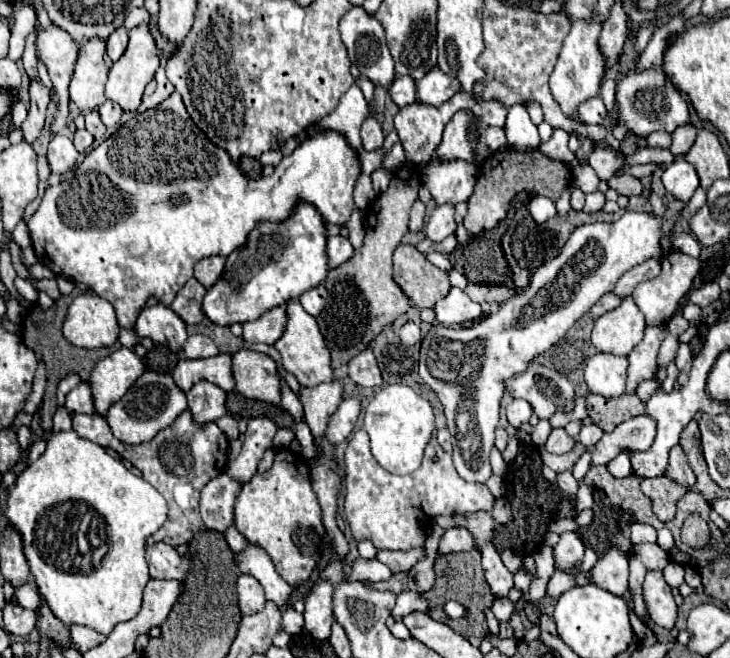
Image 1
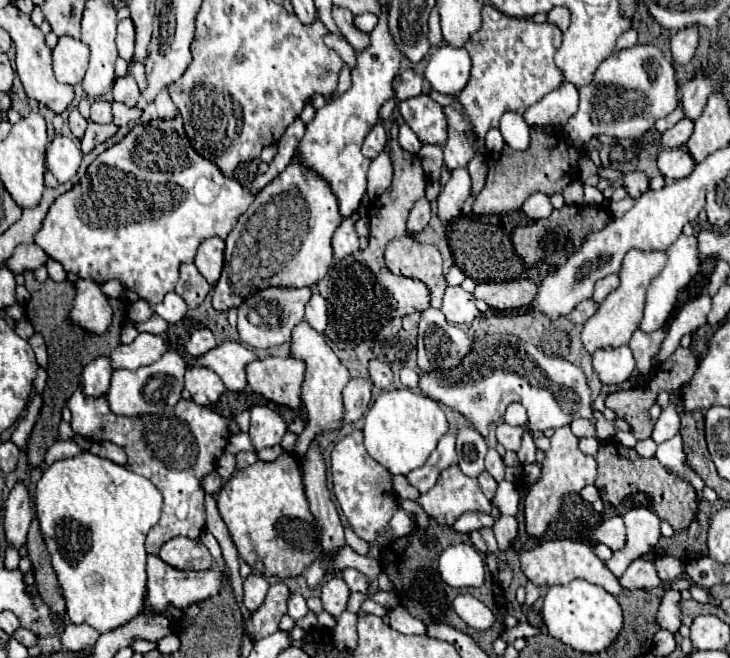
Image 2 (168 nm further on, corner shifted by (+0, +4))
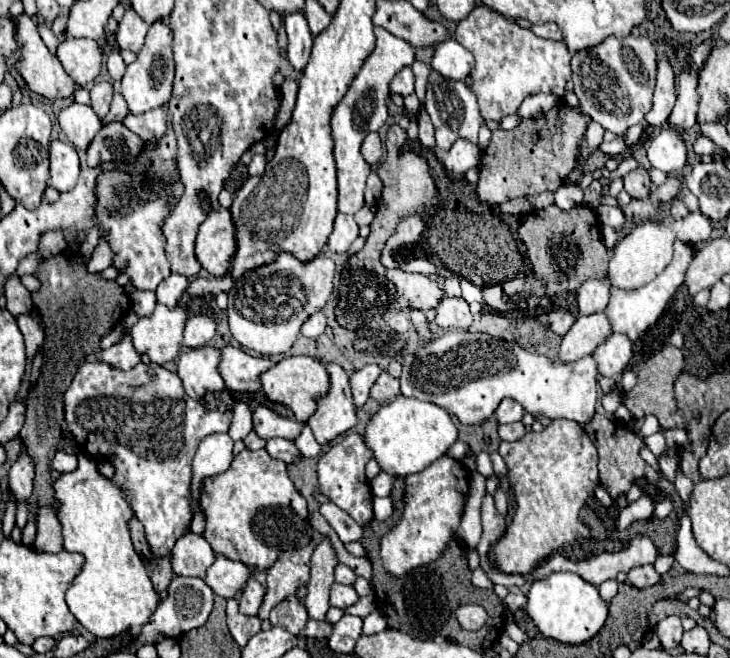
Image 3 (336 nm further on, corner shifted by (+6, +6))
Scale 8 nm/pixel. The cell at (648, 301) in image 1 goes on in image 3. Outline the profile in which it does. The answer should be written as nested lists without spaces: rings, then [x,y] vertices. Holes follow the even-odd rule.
[[[677,241],[677,243],[675,243],[673,261],[665,267],[663,273],[659,273],[659,275],[657,275],[653,281],[649,281],[647,285],[643,285],[643,287],[639,287],[639,289],[629,289],[629,291],[611,285],[611,289],[609,289],[609,303],[607,303],[607,311],[605,311],[605,313],[607,313],[607,319],[609,319],[609,323],[611,323],[611,331],[623,333],[623,335],[627,335],[631,341],[635,341],[641,333],[645,333],[645,331],[659,319],[659,315],[665,311],[665,307],[667,307],[667,303],[671,301],[673,293],[681,287],[683,275],[685,275],[687,267],[689,267],[693,255],[695,255],[693,247],[689,247],[689,245],[681,243],[681,241]]]

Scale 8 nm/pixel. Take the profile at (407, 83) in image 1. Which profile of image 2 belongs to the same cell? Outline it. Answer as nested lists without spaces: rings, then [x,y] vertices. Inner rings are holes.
[[[407,69],[399,75],[399,83],[395,87],[395,97],[399,101],[405,101],[405,99],[411,99],[411,97],[417,97],[423,93],[423,77],[417,75],[413,69]]]

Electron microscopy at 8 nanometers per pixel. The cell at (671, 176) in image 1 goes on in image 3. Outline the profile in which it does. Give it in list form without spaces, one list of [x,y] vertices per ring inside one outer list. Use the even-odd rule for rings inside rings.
[[[671,125],[661,127],[647,143],[647,157],[651,165],[663,173],[681,173],[687,159],[687,145],[681,131]]]

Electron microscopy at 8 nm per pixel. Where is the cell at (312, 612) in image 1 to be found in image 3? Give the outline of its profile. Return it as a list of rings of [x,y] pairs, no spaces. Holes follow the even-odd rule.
[[[335,583],[331,587],[331,605],[333,607],[339,607],[339,609],[345,609],[345,607],[351,607],[359,601],[359,595],[353,587],[349,585],[341,585],[341,583]]]

